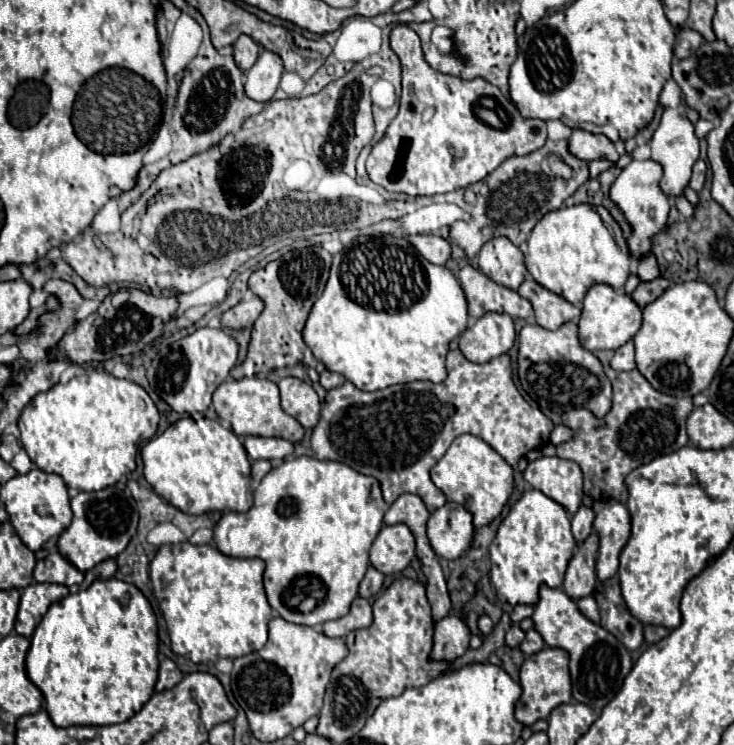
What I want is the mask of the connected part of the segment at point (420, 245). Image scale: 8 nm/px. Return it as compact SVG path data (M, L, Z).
M407 235L407 241L431 263L445 265L451 257L451 245L443 237L437 235Z

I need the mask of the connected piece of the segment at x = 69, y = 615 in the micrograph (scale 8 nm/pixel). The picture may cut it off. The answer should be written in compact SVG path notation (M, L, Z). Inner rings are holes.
M99 579L89 589L71 593L51 605L31 637L25 671L43 693L45 709L55 727L115 725L139 713L153 695L159 671L157 643L157 619L145 595L121 579Z

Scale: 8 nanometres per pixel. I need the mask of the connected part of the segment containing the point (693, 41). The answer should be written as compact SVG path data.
M683 27L681 33L679 33L679 43L675 45L677 59L691 57L691 53L695 53L695 49L699 49L701 43L703 43L703 37L699 37L699 33L695 33L693 29Z

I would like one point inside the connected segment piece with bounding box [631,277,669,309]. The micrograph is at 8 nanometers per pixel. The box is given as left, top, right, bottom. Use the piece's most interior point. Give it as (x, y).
(646, 292)

